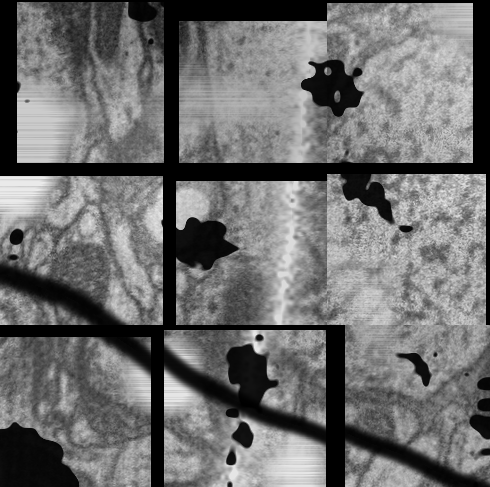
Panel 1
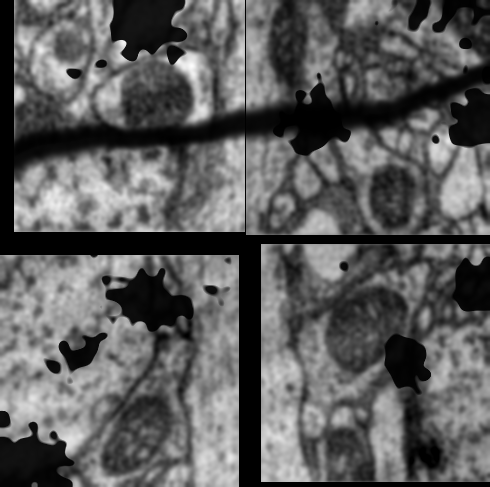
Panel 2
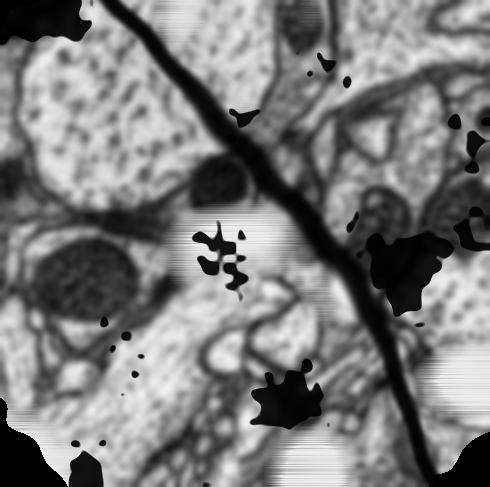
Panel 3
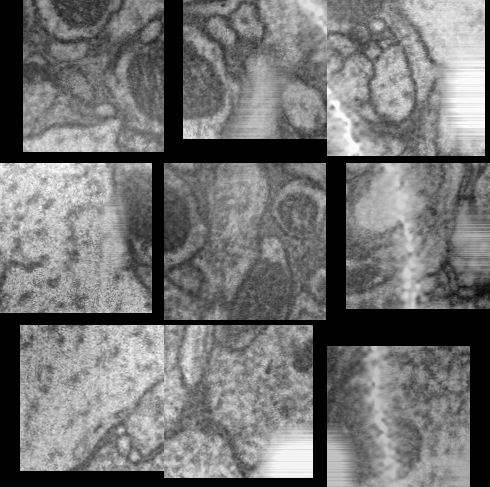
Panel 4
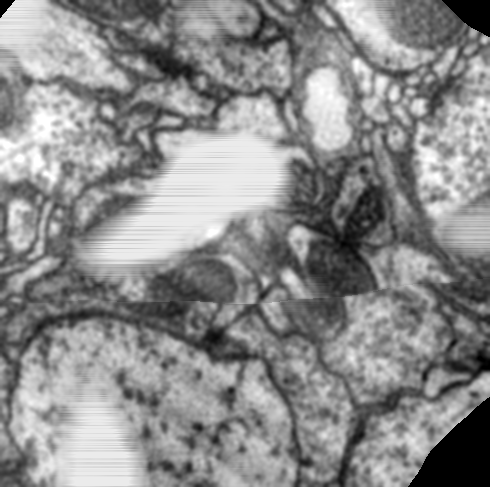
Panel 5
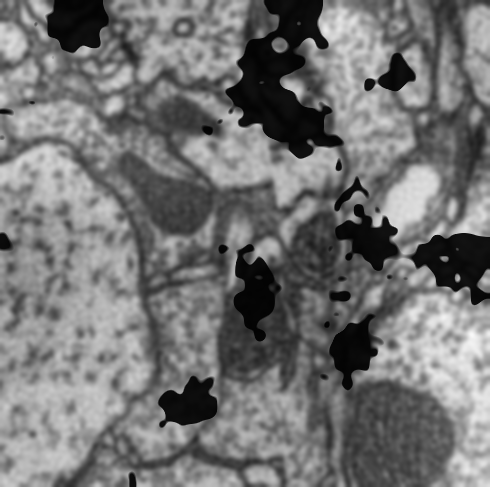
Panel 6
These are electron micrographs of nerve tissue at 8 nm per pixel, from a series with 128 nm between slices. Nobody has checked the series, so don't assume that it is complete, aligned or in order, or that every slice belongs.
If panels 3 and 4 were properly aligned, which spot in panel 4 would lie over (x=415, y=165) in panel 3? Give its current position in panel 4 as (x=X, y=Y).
(x=299, y=399)

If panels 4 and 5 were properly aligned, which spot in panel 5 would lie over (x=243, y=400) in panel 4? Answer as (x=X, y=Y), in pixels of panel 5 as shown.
(x=374, y=344)

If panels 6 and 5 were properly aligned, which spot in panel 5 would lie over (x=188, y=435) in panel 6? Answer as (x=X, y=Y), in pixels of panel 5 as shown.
(x=349, y=419)

